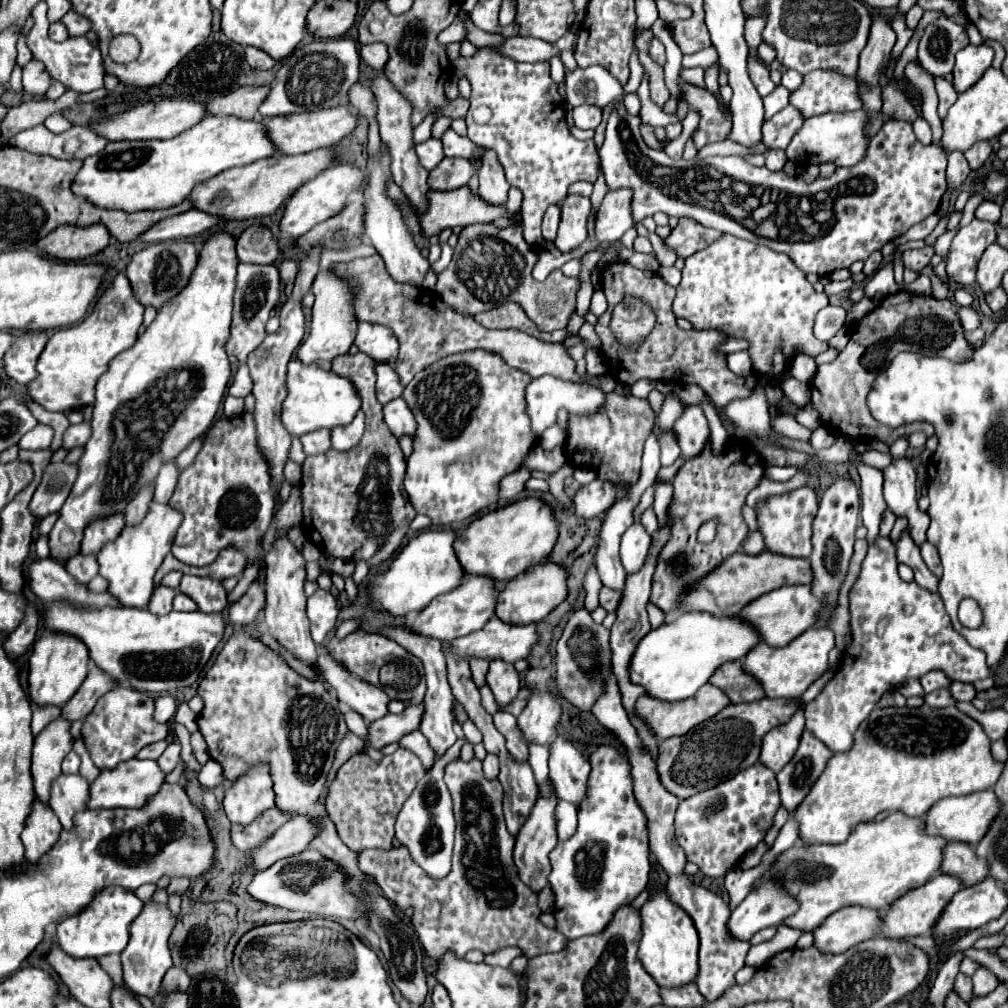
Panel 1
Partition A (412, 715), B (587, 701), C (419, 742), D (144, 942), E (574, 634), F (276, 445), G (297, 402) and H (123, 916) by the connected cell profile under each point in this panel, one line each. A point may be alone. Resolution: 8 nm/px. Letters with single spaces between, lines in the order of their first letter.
A
B E
C
D
F
G
H

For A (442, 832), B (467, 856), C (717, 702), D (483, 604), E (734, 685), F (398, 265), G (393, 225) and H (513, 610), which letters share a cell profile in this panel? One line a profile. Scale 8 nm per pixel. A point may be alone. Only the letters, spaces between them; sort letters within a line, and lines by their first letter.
A
B
C
D
E
F G
H

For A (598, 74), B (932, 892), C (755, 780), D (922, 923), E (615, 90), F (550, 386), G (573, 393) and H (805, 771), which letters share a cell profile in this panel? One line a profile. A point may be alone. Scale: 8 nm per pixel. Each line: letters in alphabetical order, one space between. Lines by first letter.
A E
B D
C
F G
H

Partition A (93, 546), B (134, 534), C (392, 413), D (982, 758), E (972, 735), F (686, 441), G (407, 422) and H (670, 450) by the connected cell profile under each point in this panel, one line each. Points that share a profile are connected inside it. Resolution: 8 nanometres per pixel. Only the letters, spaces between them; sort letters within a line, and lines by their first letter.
A
B
C G
D E
F
H

